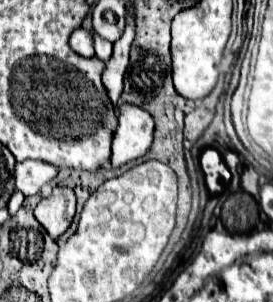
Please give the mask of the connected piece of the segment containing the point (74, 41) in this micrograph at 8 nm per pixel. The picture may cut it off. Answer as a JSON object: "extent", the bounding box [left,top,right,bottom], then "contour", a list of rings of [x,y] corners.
{"extent":[69,28,93,56],"contour":[[[77,28],[73,30],[71,38],[69,38],[69,46],[73,48],[73,52],[77,52],[79,56],[93,56],[93,32],[85,30],[85,28]]]}

